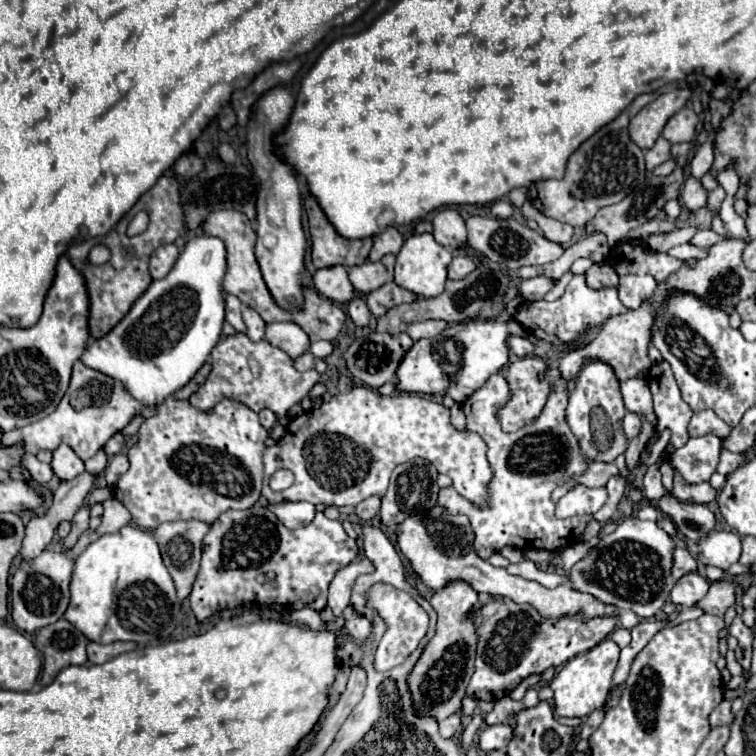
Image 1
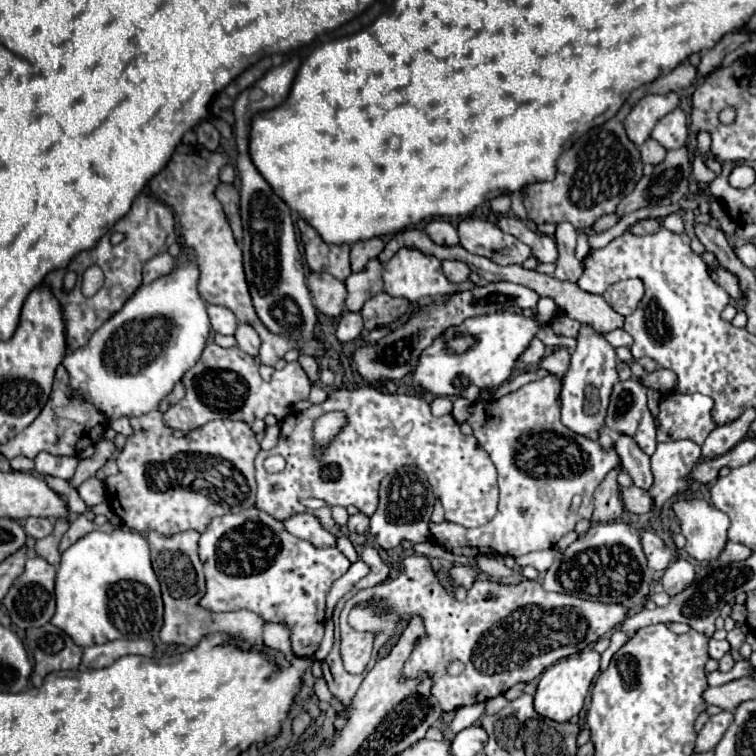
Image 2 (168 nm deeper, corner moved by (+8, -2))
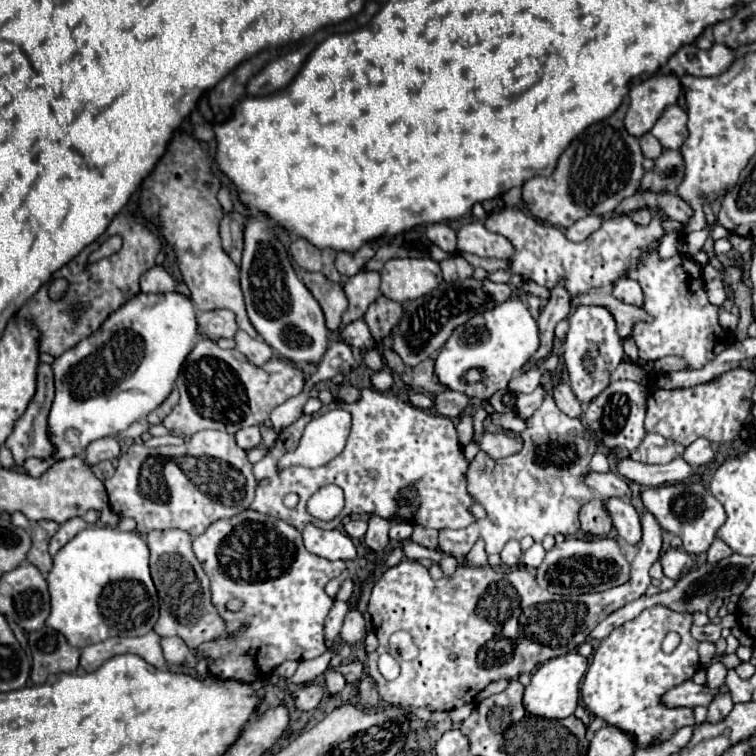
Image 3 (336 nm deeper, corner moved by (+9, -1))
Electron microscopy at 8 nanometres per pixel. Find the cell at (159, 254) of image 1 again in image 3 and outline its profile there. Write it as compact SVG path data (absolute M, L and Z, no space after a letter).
M153 266L141 276L141 290L143 292L171 292L175 290L175 280L163 266Z

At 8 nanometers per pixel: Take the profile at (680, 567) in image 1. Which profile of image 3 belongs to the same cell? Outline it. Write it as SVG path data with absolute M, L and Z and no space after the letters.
M609 498L605 502L605 508L617 528L617 534L627 540L633 546L639 546L641 536L643 536L643 528L641 528L641 520L639 514L635 512L633 504L629 500L615 500Z

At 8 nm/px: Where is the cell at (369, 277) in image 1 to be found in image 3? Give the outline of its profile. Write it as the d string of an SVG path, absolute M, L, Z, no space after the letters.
M361 270L343 284L343 290L349 300L349 308L343 314L343 324L363 318L367 306L381 294L379 284L381 284L381 276L379 272L373 270Z

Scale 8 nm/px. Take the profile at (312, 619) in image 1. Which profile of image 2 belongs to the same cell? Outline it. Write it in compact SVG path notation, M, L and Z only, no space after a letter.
M266 623L264 625L264 645L282 653L286 663L292 661L292 649L290 649L290 629L286 625L278 623Z

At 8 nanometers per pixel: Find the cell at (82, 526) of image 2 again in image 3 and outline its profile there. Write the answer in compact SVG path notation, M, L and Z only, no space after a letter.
M75 518L75 520L67 520L59 530L57 530L57 534L51 538L51 544L49 544L49 554L51 556L55 556L73 536L77 536L81 530L85 530L87 526L91 526L91 524L87 524L83 518Z

